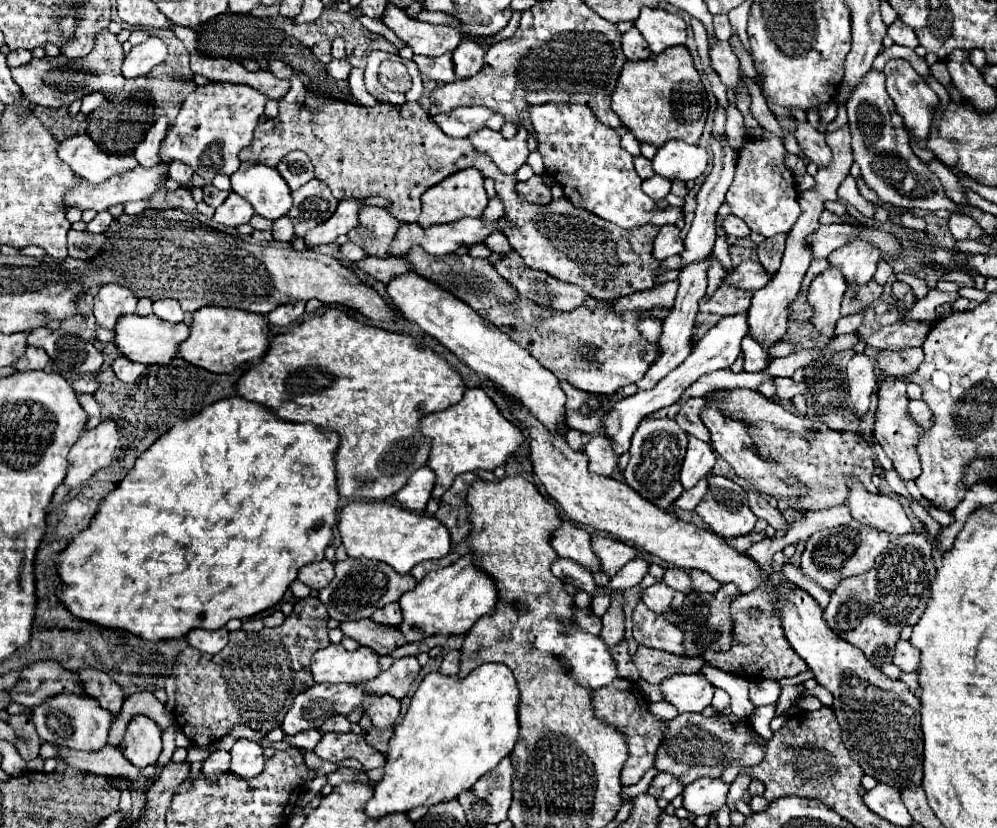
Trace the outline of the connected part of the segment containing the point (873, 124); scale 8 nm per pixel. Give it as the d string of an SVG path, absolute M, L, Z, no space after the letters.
M871 68L861 78L861 82L853 88L849 96L847 112L853 134L853 158L859 164L865 182L877 192L881 202L901 208L925 208L933 212L949 210L953 214L961 214L961 206L945 196L937 176L933 176L925 168L925 164L913 154L901 116L895 112L893 100L885 92L885 74L881 70Z

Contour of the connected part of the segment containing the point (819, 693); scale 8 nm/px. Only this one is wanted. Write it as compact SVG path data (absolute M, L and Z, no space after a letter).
M817 685L814 689L807 689L804 687L800 692L800 695L814 696L818 698L823 705L829 705L829 707L833 703L832 694L829 691L827 691L825 688L823 688L821 685Z

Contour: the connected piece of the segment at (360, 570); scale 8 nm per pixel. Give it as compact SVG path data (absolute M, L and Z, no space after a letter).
M347 558L343 562L335 562L335 578L327 588L319 592L319 600L327 606L329 618L335 618L339 622L361 620L371 618L373 612L381 606L397 602L405 592L413 590L415 586L417 582L411 574L397 574L395 570L391 570L391 566L385 566L385 562L367 558Z

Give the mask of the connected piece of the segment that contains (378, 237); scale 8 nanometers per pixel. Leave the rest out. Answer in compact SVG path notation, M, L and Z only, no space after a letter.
M367 206L367 226L357 226L347 236L351 242L359 244L367 256L389 258L391 232L399 232L401 226L403 222L393 218L385 208Z

